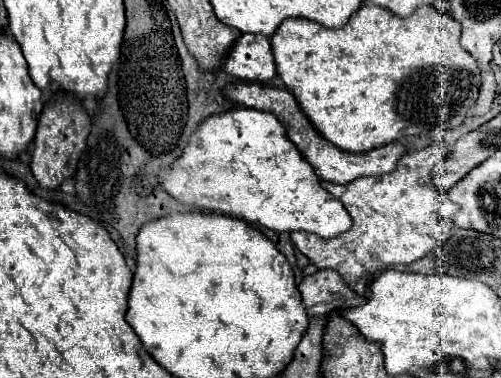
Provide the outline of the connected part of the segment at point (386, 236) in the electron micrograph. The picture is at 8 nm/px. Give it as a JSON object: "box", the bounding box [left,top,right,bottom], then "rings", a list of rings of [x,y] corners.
{"box":[292,144,458,292],"rings":[[[430,144],[404,156],[390,174],[358,178],[346,186],[322,182],[322,186],[350,212],[352,228],[330,240],[310,232],[292,232],[292,242],[316,268],[332,268],[354,292],[366,292],[368,282],[380,270],[388,266],[408,266],[452,238],[452,216],[458,212],[458,204],[440,194],[432,180],[432,168],[442,162],[444,156],[444,146]]]}

